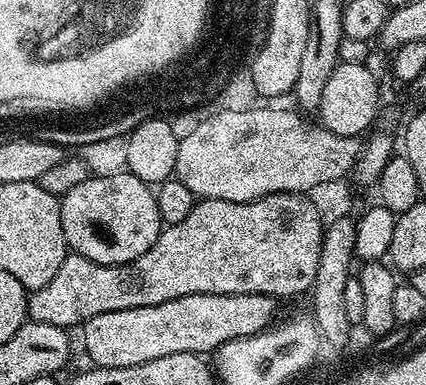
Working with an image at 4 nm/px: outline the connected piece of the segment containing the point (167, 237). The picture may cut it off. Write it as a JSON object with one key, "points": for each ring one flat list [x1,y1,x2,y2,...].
{"points":[[273,193,267,197,257,197,255,201,244,203,224,202,223,199,210,198,199,200,192,207,188,219,184,219,175,225,166,225,162,234,156,239,156,243,152,243,152,247,148,251,144,251,144,255,140,255,123,265,92,263,92,259,88,259,84,255,73,251,67,252,64,263,60,263,60,271,56,271,56,275,52,275,52,279,49,283,44,283,44,287,33,290,29,294,26,302,26,311,31,321,48,323,52,327,69,330,71,328,70,325,81,327,86,324,88,319,96,319,96,315,104,315,108,311,128,311,128,307,152,307,156,303,168,303,172,299,180,299,184,295,200,295,201,293,204,295,248,295,249,293,263,293,275,299,283,299,282,297,294,297,297,293,309,294,314,287,316,267,320,267,322,229,318,223,320,223,320,216,316,207,310,202,309,196,301,193]]}

